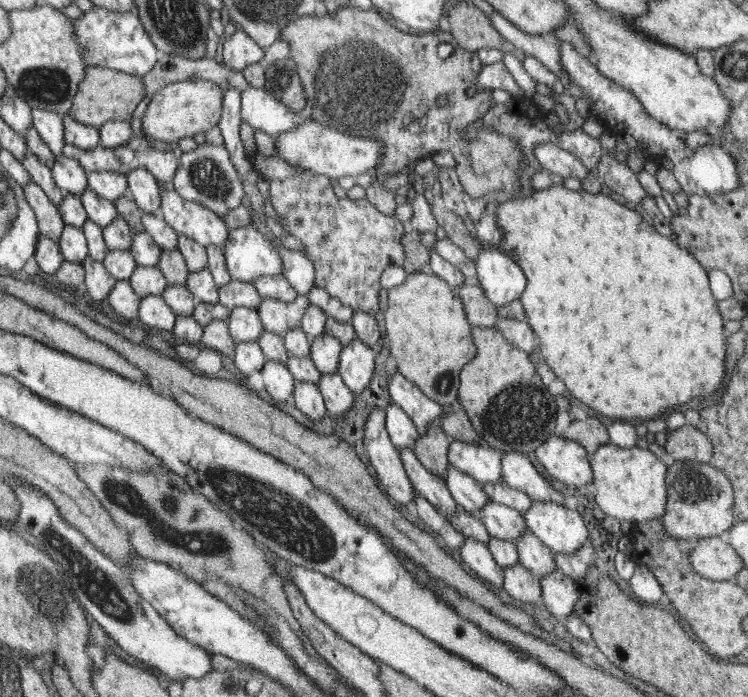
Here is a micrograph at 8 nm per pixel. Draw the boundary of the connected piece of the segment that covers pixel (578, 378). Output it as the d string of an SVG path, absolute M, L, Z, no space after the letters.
M559 180L546 190L535 190L526 198L509 197L509 200L493 205L493 216L497 225L505 232L504 240L498 245L503 253L507 253L527 275L526 290L521 295L526 319L532 327L537 340L538 352L546 360L546 364L552 368L552 372L564 380L566 388L574 398L588 404L590 408L602 412L604 416L616 421L628 421L638 418L652 418L658 414L668 412L670 408L682 406L688 400L697 398L702 400L706 396L713 395L721 388L726 370L724 359L726 358L726 334L723 332L722 316L716 305L716 298L710 290L708 282L709 272L688 252L685 248L676 244L671 237L665 237L648 224L637 210L612 200L602 193L591 194L584 190L572 191L565 188Z

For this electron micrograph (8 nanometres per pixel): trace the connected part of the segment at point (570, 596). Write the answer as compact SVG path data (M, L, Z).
M556 568L540 578L541 600L543 613L553 614L559 620L566 620L577 603L579 594L578 583Z

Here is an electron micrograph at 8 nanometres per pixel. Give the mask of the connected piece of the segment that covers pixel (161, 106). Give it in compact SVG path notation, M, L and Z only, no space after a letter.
M188 78L166 85L152 97L144 113L142 126L144 132L150 137L166 143L174 142L180 140L180 138L190 138L190 136L193 137L196 134L202 134L210 130L210 128L214 128L220 122L220 112L223 112L222 90L220 88L214 90L214 83L208 80L190 81Z

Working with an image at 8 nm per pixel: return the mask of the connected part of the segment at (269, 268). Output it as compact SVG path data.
M253 221L230 230L223 253L232 279L255 284L259 276L283 275L283 259L272 242L268 241Z

